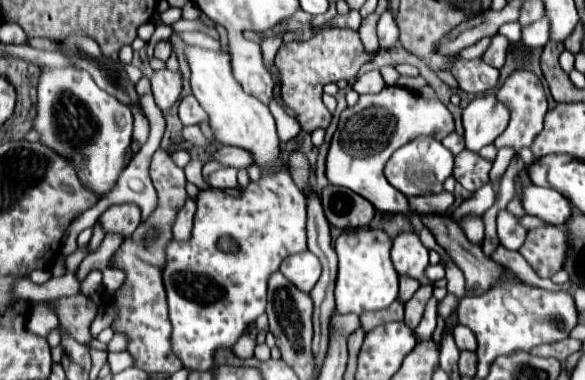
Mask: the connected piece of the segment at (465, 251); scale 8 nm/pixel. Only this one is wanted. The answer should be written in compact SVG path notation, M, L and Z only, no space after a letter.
M422 215L422 223L432 231L432 235L436 237L436 243L448 253L448 257L464 273L464 277L466 277L466 295L482 295L482 293L486 293L488 289L492 289L494 285L498 285L502 281L506 269L502 265L498 265L496 261L492 261L490 257L486 257L482 253L480 245L472 245L466 239L466 235L460 229L460 225L456 225L452 221L452 217L448 219L446 215Z

